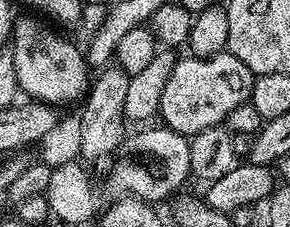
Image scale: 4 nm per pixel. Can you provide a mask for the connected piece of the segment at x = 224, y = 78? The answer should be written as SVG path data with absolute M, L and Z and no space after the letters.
M227 50L213 56L181 55L162 90L159 119L164 119L163 127L189 138L207 128L219 128L238 106L251 101L253 79L246 62Z

